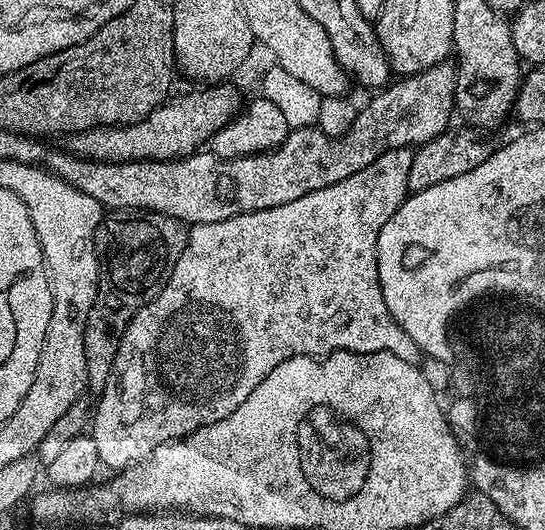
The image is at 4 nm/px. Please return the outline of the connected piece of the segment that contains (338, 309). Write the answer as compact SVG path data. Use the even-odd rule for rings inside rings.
M410 147L401 149L389 149L373 161L373 165L365 165L365 169L357 169L353 177L345 177L345 181L337 181L337 185L325 185L325 189L317 189L313 193L305 193L305 197L297 197L297 201L289 201L289 205L277 205L273 209L261 209L257 213L241 213L229 217L225 221L213 221L212 223L196 223L187 232L187 244L177 257L177 265L173 265L173 273L167 278L167 283L153 301L149 301L129 321L129 329L125 329L125 337L121 341L121 349L117 349L117 361L113 361L113 373L105 385L102 395L98 396L93 407L93 418L89 428L89 434L93 441L97 441L97 453L100 464L104 468L122 469L136 463L142 463L149 458L155 450L166 443L173 443L176 439L184 439L186 435L192 435L197 429L205 425L213 425L237 405L242 405L245 397L281 365L289 357L298 355L314 355L322 357L330 355L332 351L352 351L362 355L372 355L388 351L390 355L401 357L401 361L409 361L416 365L422 364L425 356L419 350L417 341L393 321L389 313L389 305L385 305L385 297L381 293L381 281L377 269L377 241L385 221L397 213L397 209L403 204L409 192L409 173L413 165L415 151Z

